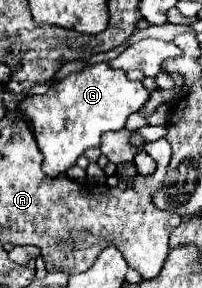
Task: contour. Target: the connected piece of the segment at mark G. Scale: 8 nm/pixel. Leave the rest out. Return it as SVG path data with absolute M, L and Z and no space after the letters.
M101 62L53 84L43 96L27 96L19 104L19 110L33 126L35 140L45 156L43 172L55 178L75 166L87 148L99 146L103 132L125 128L127 118L147 100L149 92L141 82L131 82L123 70L111 70L109 64Z

